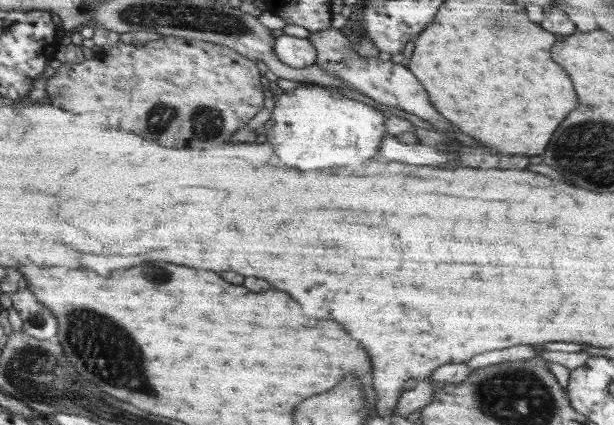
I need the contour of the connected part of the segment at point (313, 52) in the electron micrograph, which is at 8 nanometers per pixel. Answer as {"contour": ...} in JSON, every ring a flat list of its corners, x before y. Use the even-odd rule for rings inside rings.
{"contour":[[281,35,275,41,276,57,292,67,306,67,318,61,318,50,308,38]]}

